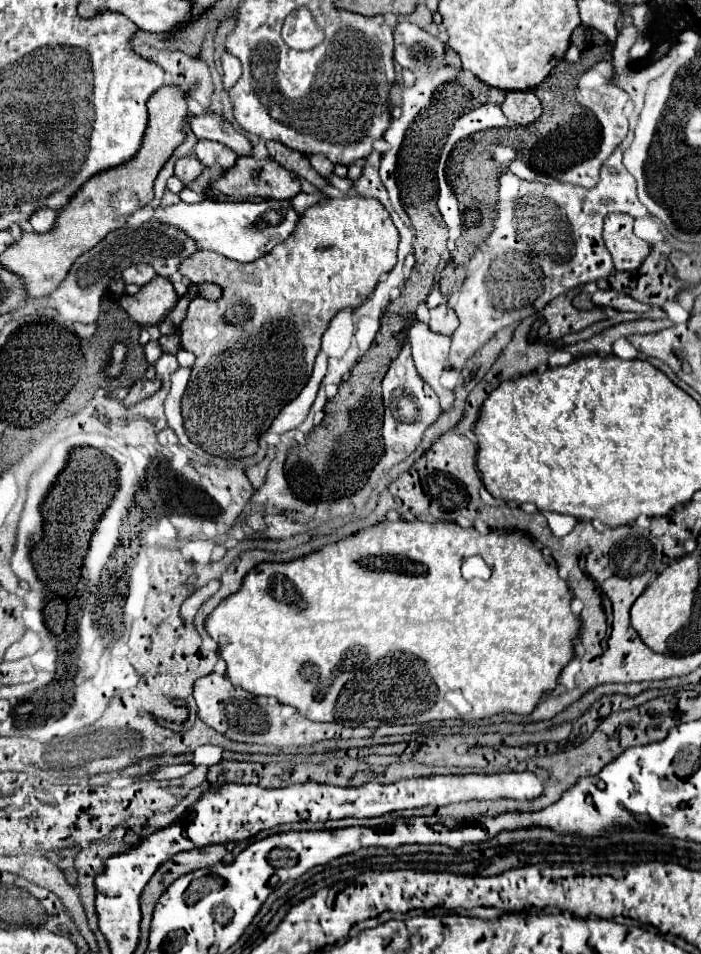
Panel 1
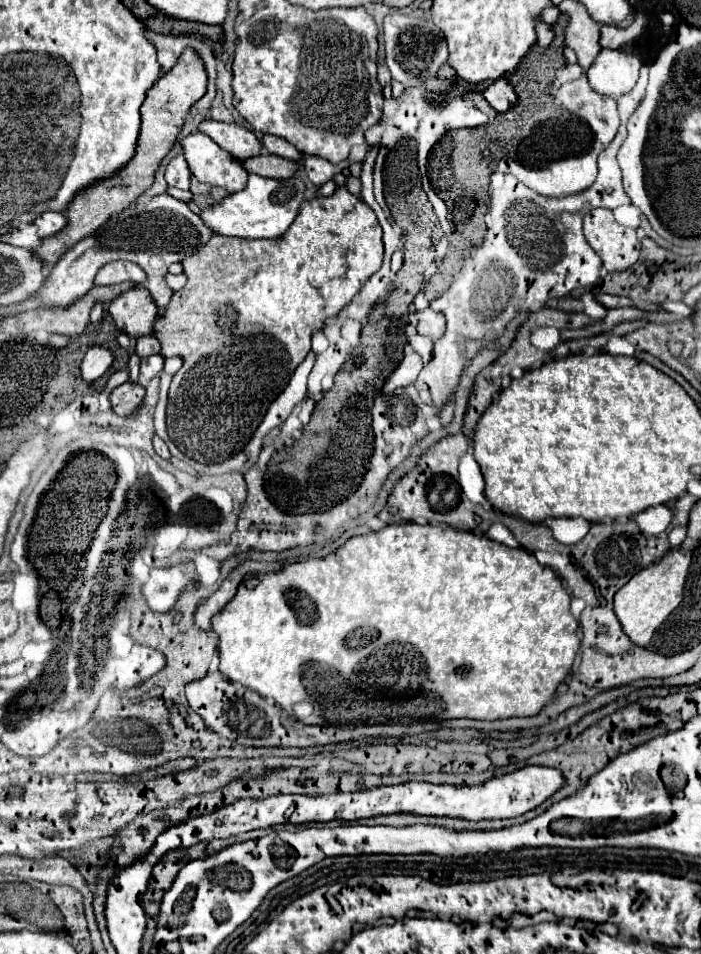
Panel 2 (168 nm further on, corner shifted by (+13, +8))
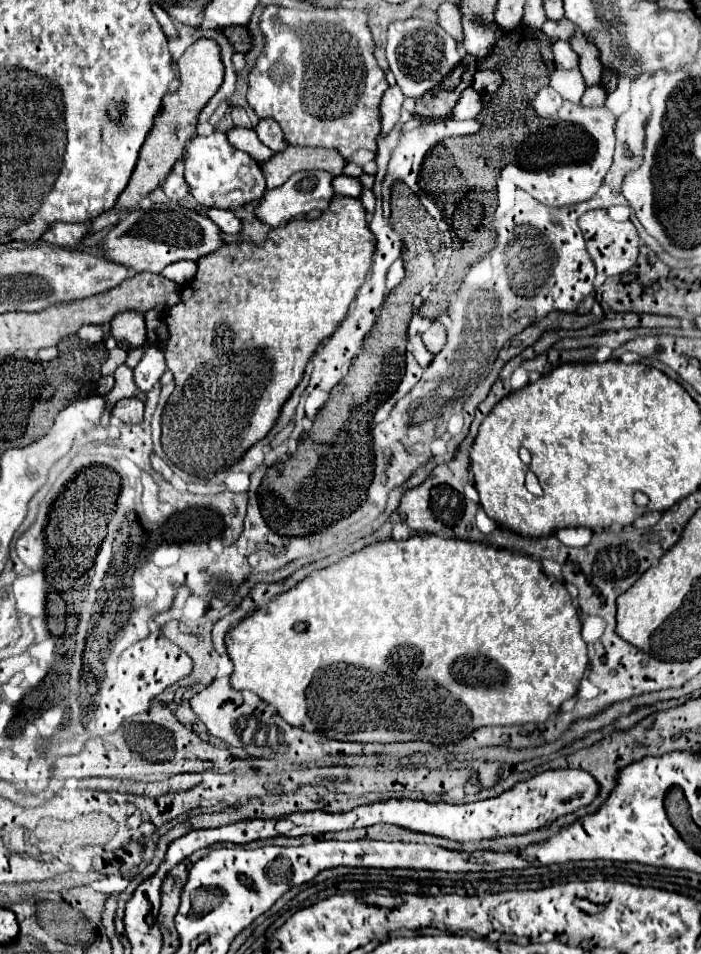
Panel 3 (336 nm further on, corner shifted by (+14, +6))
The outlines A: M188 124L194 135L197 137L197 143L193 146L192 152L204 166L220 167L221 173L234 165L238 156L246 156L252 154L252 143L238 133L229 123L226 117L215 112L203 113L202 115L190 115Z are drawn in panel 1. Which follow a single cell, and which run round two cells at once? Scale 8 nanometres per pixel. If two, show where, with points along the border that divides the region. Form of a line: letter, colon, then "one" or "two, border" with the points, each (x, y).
A: two, border (198, 140), (210, 139), (222, 142), (237, 156)

